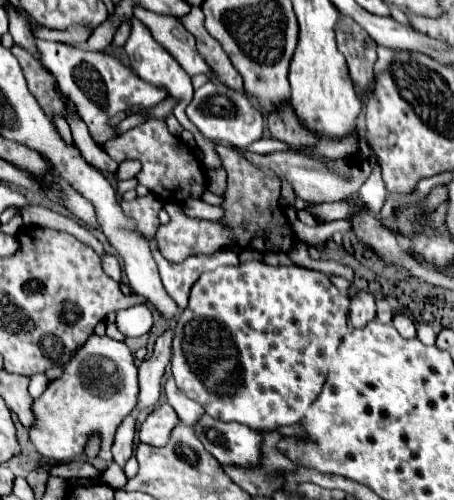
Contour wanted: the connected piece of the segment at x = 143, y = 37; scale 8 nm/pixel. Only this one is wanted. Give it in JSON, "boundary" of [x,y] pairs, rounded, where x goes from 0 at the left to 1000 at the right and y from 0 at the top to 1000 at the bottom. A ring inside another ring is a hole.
{"boundary":[[[300,36],[286,40],[286,72],[282,72],[282,84],[273,88],[273,100],[278,100],[282,120],[286,120],[282,132],[300,144],[300,152],[308,152],[313,160],[326,160],[326,168],[344,168],[348,176],[361,176],[361,180],[370,184],[370,196],[388,196],[388,200],[392,200],[388,212],[379,216],[379,228],[392,236],[392,244],[396,244],[410,260],[419,260],[427,270],[434,292],[449,308],[447,326],[452,334],[456,338],[478,336],[487,328],[487,322],[474,300],[476,288],[463,284],[463,280],[454,280],[454,276],[441,268],[432,252],[419,242],[410,224],[405,224],[410,212],[414,212],[419,200],[423,200],[423,188],[427,188],[419,152],[396,136],[396,128],[392,128],[352,88],[344,88],[344,80],[339,80],[335,68],[326,64],[326,56],[322,56],[308,40],[300,40]]]}

